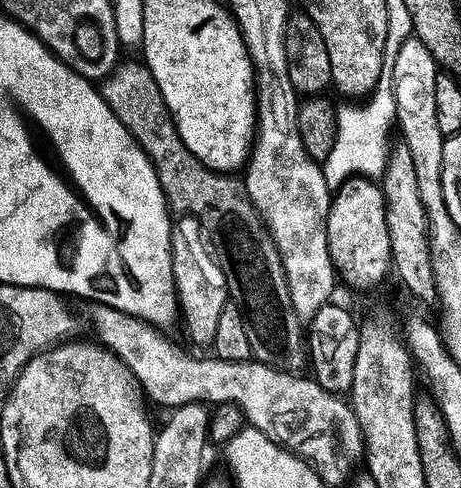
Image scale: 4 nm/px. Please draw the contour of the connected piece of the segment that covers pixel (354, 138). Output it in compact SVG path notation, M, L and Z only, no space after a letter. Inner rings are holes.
M383 79L374 94L365 103L346 103L337 110L337 139L330 157L322 165L325 180L332 191L337 191L353 178L367 178L378 181L383 178L388 165L390 131L394 131L397 122L393 82Z

